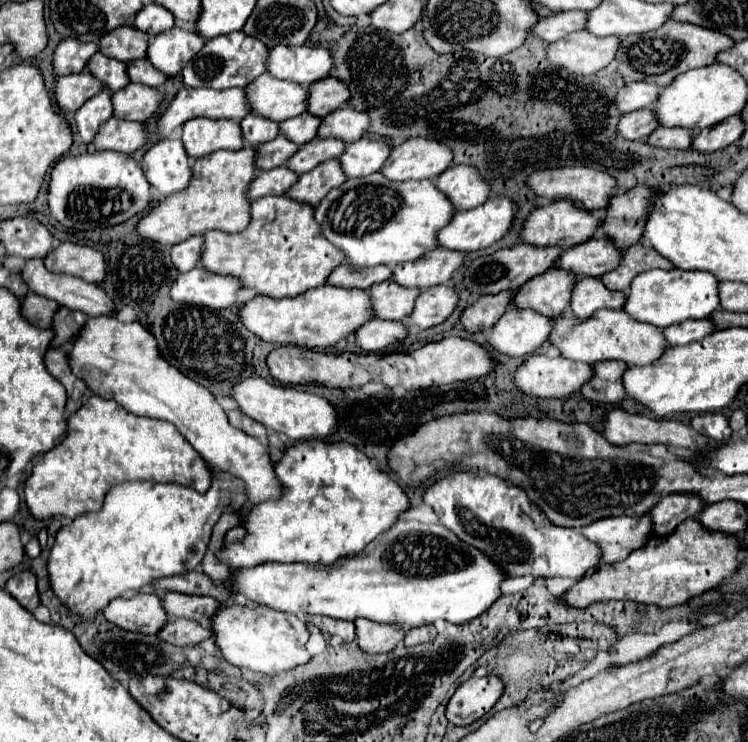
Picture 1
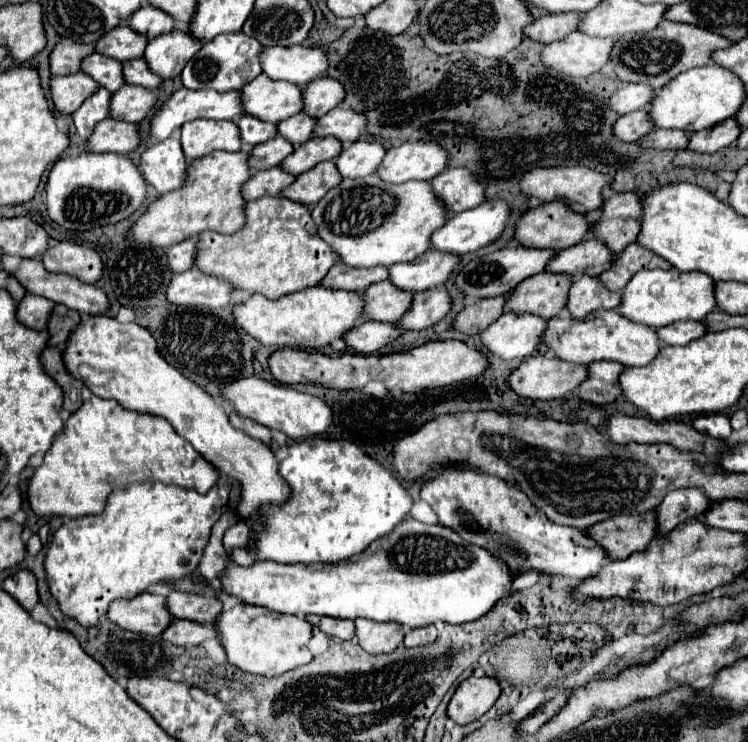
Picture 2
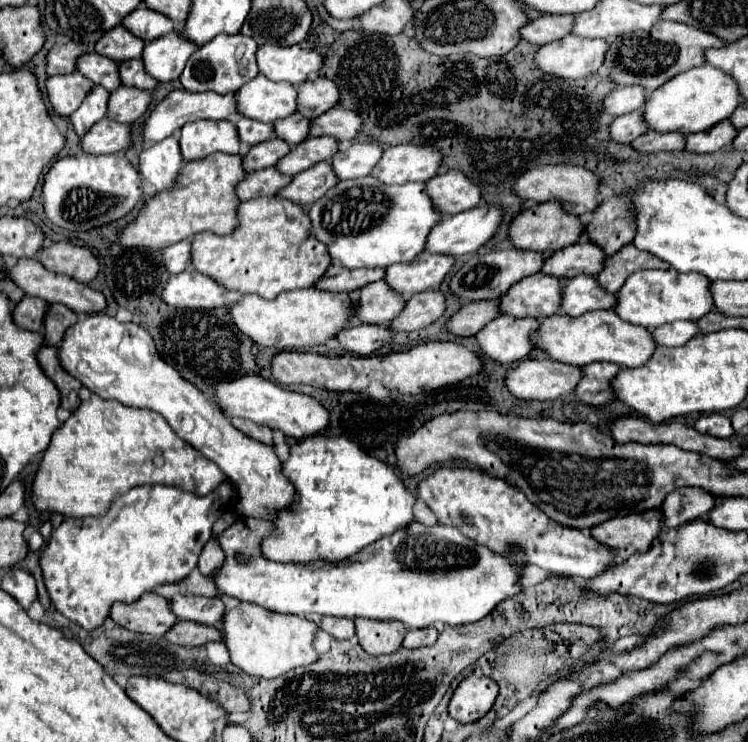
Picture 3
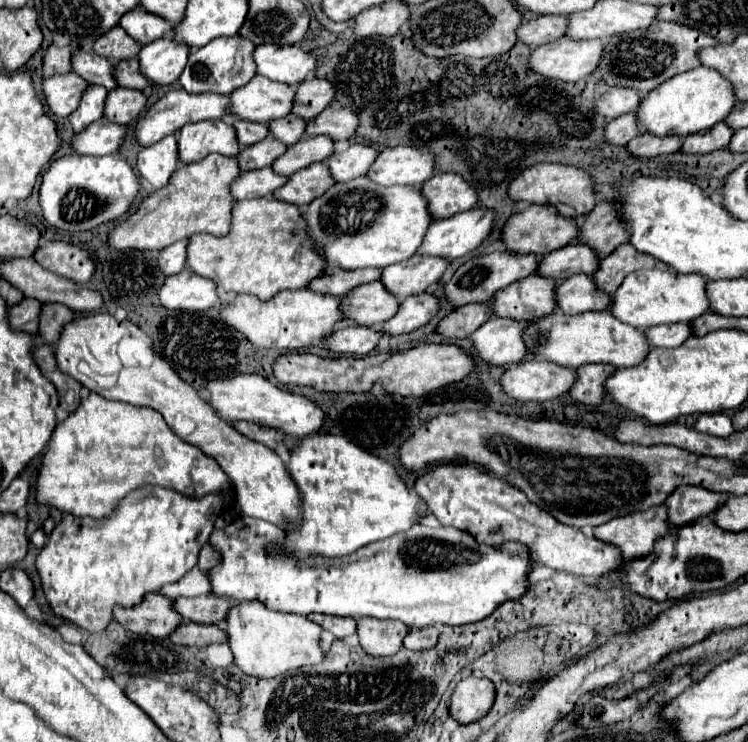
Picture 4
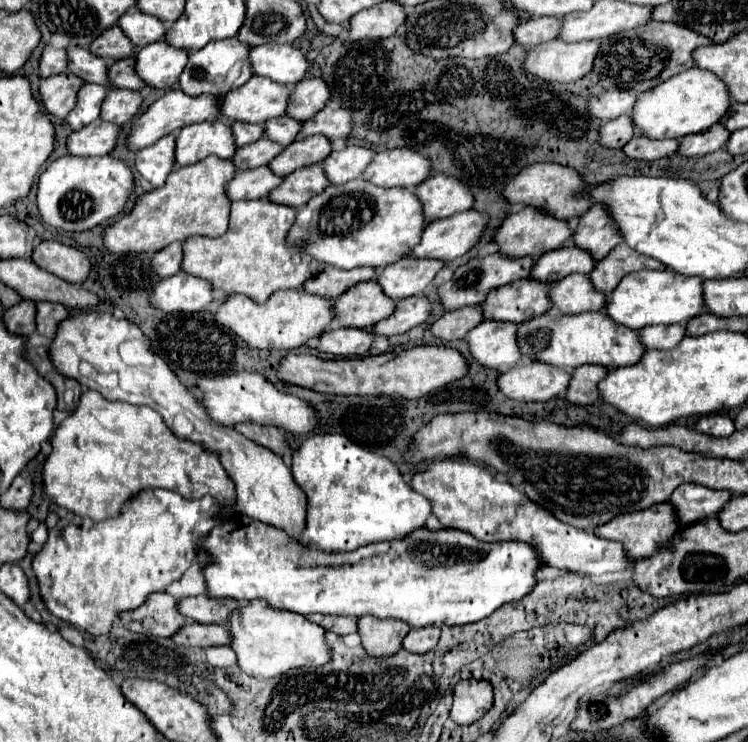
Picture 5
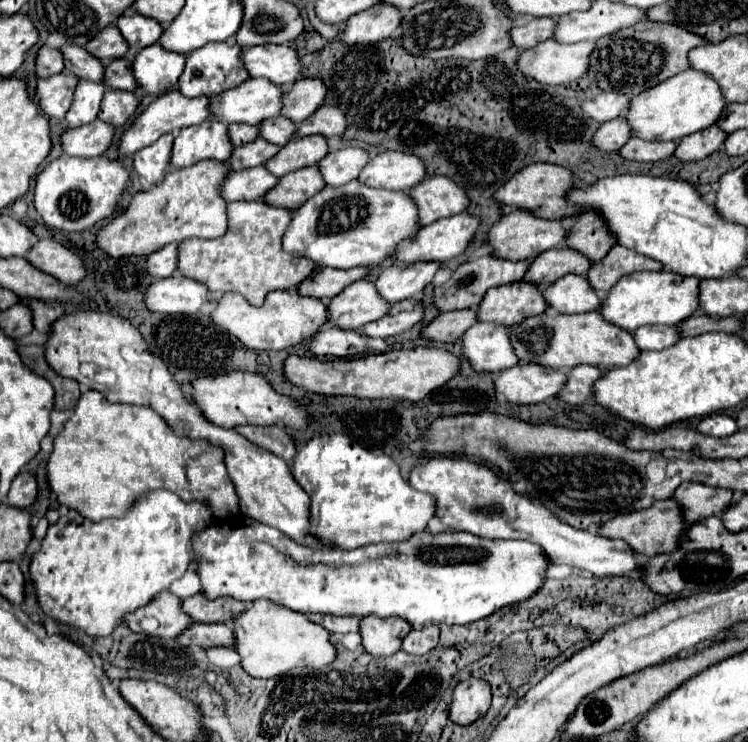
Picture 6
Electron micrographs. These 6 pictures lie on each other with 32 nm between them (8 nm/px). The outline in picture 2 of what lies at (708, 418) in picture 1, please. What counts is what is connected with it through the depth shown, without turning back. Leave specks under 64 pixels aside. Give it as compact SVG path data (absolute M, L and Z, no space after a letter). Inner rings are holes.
M702 414L700 418L694 420L694 428L718 440L728 440L732 434L730 420L724 414Z

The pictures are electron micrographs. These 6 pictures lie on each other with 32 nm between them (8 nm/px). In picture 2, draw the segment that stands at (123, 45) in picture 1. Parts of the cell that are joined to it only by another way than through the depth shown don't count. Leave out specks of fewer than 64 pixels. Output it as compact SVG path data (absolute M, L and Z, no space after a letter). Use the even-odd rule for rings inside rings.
M120 26L120 28L114 28L112 32L104 34L96 42L96 52L100 52L102 56L108 56L108 58L126 62L126 60L142 58L146 44L148 44L148 40L142 34L132 32L128 26ZM112 54L122 54L122 56L112 56Z

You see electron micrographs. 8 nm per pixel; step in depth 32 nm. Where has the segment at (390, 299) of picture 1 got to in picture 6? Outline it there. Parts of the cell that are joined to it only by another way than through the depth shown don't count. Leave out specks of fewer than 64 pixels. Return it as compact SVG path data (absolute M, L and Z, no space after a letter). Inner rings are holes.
M358 280L334 296L328 304L328 326L336 326L342 330L358 330L368 322L378 320L388 314L390 304L382 300L374 288L374 282Z

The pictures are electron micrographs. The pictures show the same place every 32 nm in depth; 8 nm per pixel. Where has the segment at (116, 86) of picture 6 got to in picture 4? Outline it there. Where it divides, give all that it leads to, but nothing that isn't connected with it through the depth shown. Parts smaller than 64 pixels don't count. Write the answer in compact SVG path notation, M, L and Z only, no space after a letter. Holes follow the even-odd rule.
M128 58L128 60L118 62L114 66L114 76L116 76L118 86L122 86L122 88L146 90L146 86L150 86L150 82L138 70L138 58Z

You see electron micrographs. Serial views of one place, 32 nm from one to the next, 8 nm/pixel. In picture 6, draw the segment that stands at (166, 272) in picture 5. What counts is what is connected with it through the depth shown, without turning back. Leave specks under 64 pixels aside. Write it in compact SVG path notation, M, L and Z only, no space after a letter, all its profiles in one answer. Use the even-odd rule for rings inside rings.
M176 242L150 254L146 260L146 272L154 278L168 278L176 270Z

